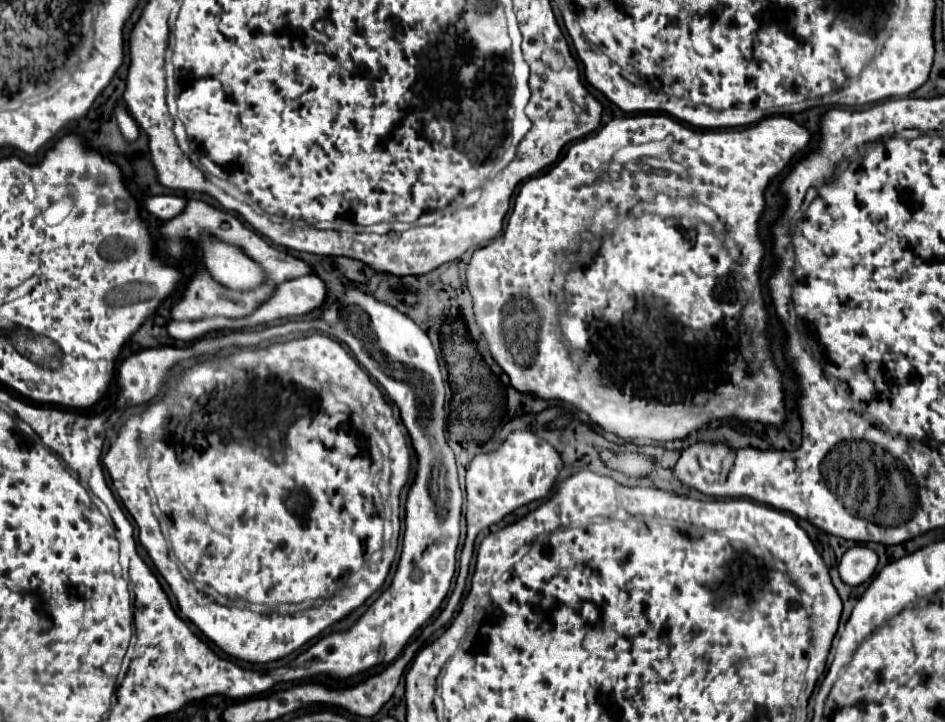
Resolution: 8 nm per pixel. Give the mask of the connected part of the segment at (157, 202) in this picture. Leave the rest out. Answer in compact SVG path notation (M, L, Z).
M170 193L148 197L142 205L154 217L170 219L170 217L176 217L186 207L186 201L182 197L176 197L176 194Z

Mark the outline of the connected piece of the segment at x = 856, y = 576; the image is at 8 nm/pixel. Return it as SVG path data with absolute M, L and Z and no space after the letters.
M856 545L844 553L838 571L846 585L856 587L866 583L874 575L876 565L878 565L878 555L868 547Z

